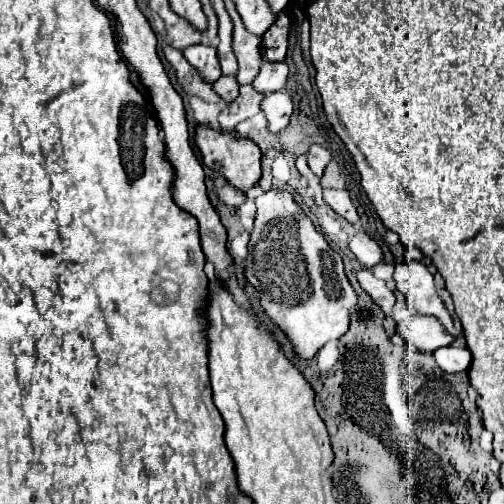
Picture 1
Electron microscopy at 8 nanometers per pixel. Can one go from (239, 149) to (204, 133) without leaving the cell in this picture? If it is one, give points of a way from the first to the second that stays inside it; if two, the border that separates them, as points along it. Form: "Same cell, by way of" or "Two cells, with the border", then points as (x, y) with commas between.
Same cell, by way of (234, 147)

